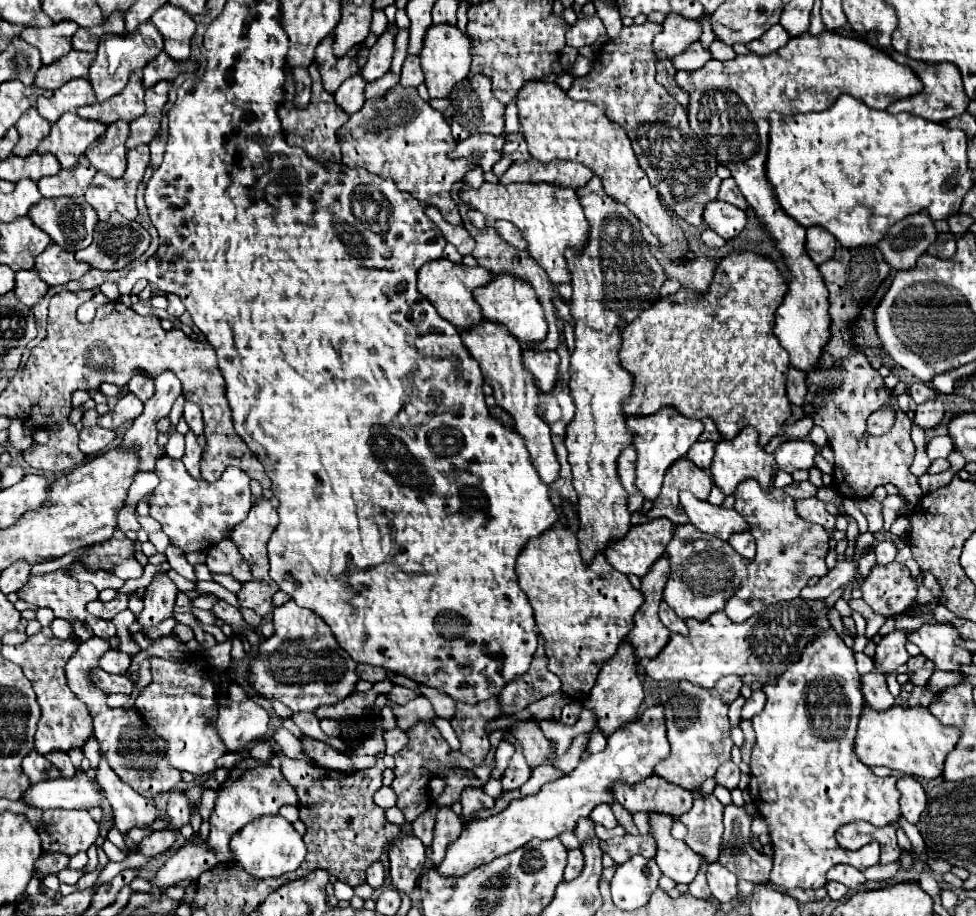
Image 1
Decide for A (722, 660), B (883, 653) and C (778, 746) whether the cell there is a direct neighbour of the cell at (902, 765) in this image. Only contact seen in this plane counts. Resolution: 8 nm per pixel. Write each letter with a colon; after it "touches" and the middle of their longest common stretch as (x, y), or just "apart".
A: apart
B: apart
C: touches (855, 739)

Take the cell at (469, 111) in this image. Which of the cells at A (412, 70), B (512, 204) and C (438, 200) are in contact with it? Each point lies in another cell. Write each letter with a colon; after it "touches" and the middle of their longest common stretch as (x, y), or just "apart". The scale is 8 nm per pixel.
A: apart
B: apart
C: touches (451, 134)

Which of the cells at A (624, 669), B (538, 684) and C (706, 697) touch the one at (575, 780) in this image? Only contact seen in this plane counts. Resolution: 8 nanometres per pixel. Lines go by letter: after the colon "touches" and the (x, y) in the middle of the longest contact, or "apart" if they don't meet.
A: touches (625, 725)
B: apart
C: touches (666, 737)

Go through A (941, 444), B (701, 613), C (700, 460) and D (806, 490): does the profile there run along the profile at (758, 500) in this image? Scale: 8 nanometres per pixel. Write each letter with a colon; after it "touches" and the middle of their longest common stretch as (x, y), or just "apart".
A: apart
B: touches (739, 586)
C: apart
D: touches (789, 494)

